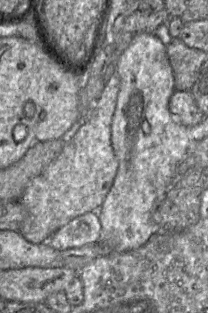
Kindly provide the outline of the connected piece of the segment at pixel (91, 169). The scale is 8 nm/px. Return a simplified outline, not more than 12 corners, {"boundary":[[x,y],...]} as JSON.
{"boundary":[[115,72],[25,188],[19,233],[46,242],[98,211],[118,170]]}

